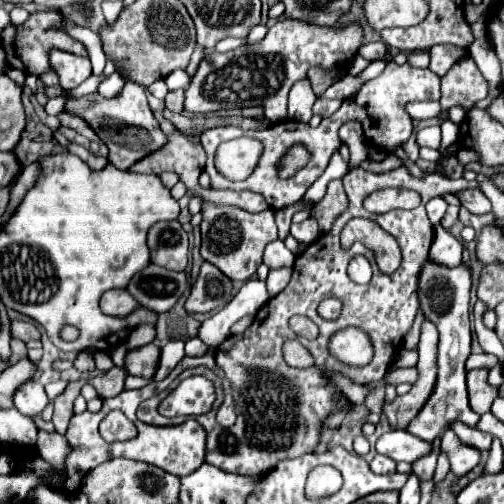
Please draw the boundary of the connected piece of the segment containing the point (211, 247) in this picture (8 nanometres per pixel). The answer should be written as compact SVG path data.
M203 204L203 222L201 222L201 256L217 266L231 280L249 280L255 276L265 246L271 240L277 240L277 224L273 218L273 210L267 208L263 212L251 214L231 206L215 206Z

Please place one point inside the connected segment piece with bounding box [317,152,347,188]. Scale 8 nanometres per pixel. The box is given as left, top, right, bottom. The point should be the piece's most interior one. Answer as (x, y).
(336, 168)

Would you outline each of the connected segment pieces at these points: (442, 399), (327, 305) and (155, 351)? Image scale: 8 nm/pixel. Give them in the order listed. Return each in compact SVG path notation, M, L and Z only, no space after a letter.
M431 258L425 260L417 280L417 294L419 294L419 310L437 326L439 333L439 372L437 372L437 388L421 410L421 416L409 424L409 432L433 442L439 438L453 420L475 428L479 414L475 414L467 400L467 386L465 386L465 362L471 354L471 330L469 330L469 292L471 292L471 270L469 266L461 264L455 268L441 266Z
M325 300L321 306L319 306L319 314L323 318L335 318L341 310L341 302L339 300Z
M147 344L143 348L137 348L137 350L127 352L125 364L127 364L127 370L133 376L151 378L155 374L155 370L157 370L159 356L161 356L161 350L155 344Z

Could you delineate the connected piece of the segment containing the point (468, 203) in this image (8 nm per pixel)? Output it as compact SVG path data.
M465 190L459 194L461 204L473 212L473 214L489 214L491 212L491 202L481 190Z

